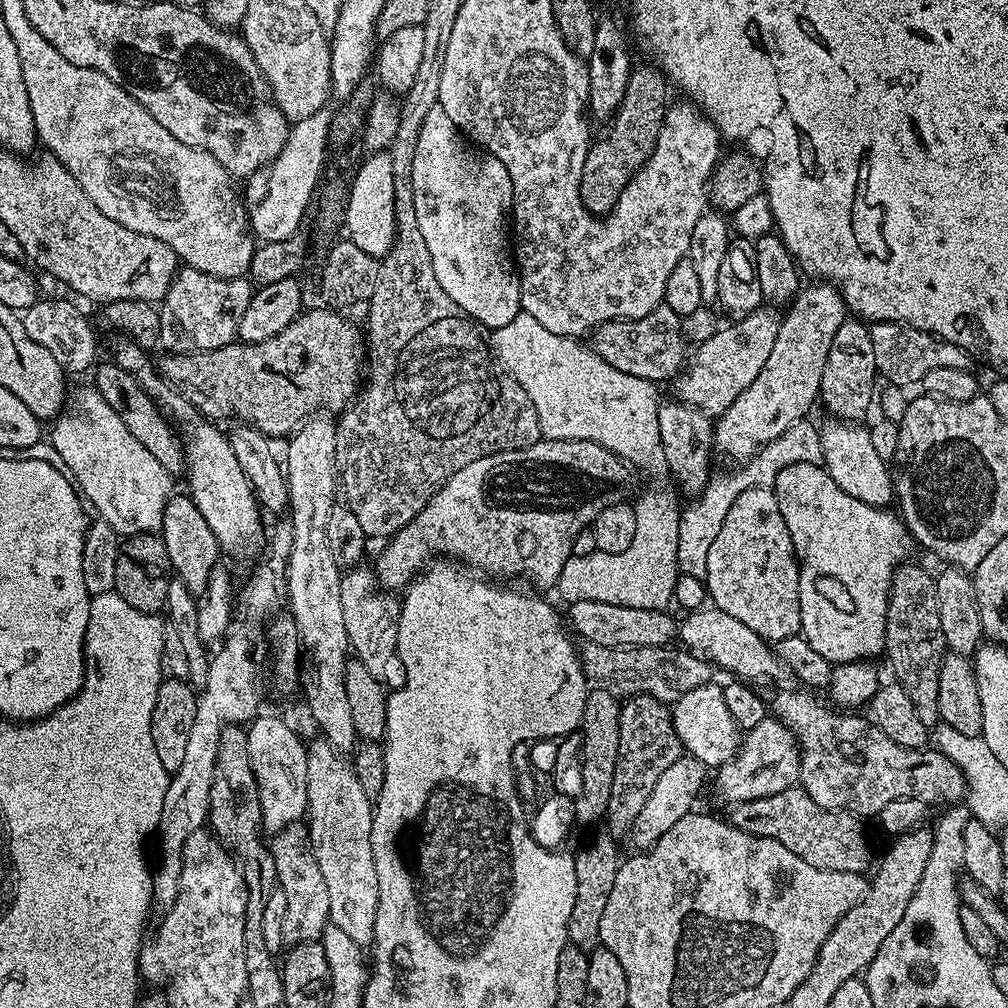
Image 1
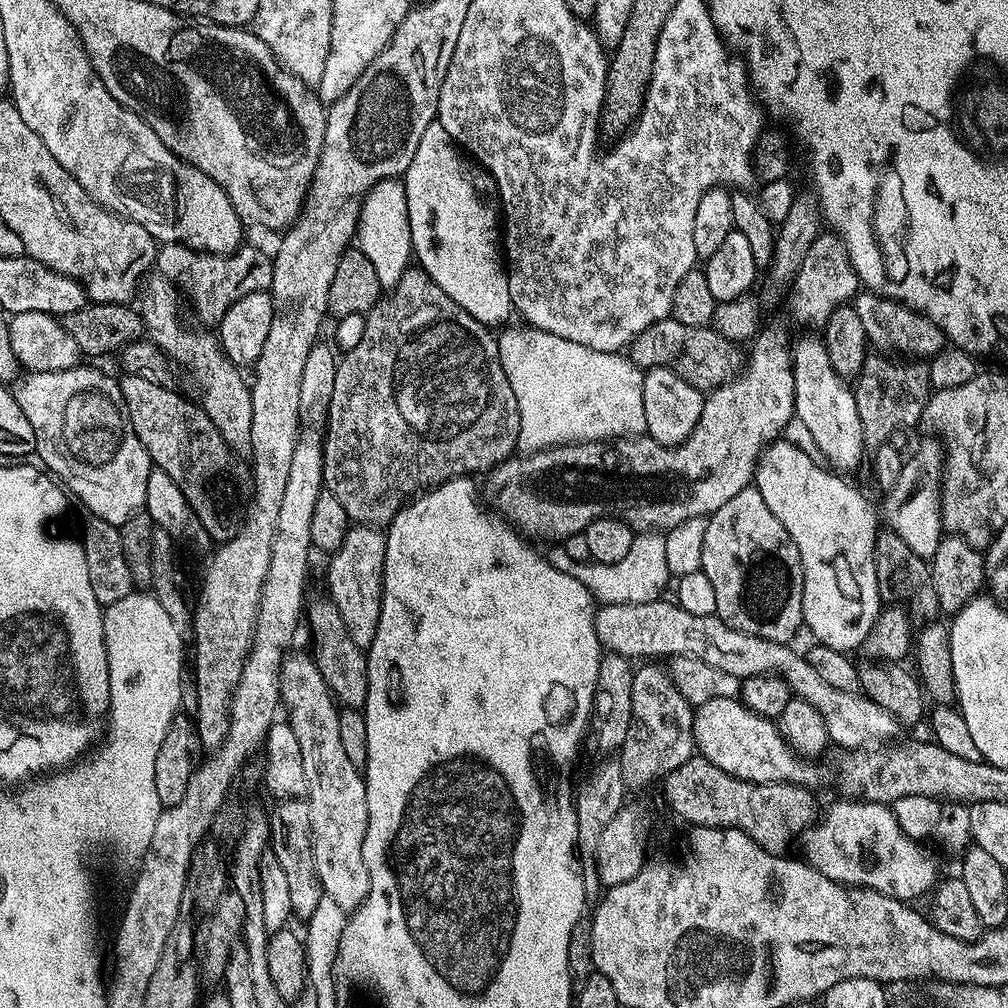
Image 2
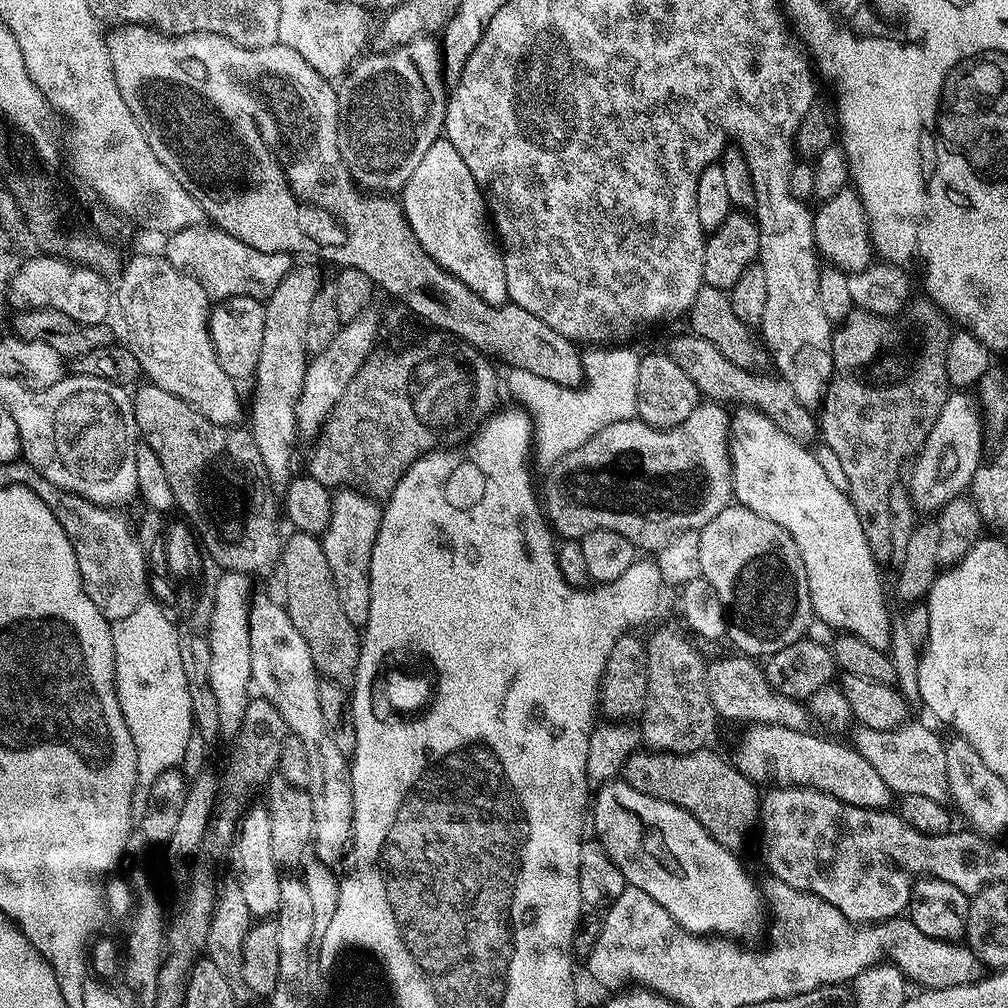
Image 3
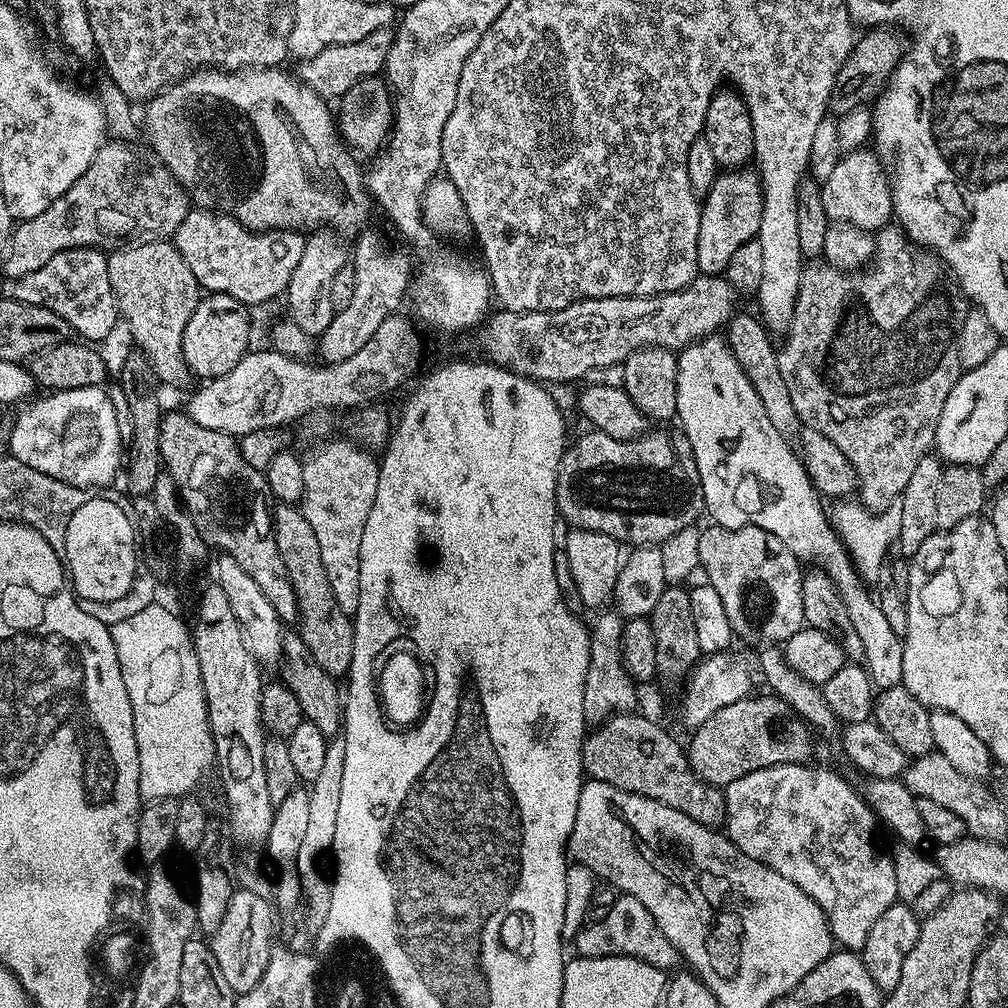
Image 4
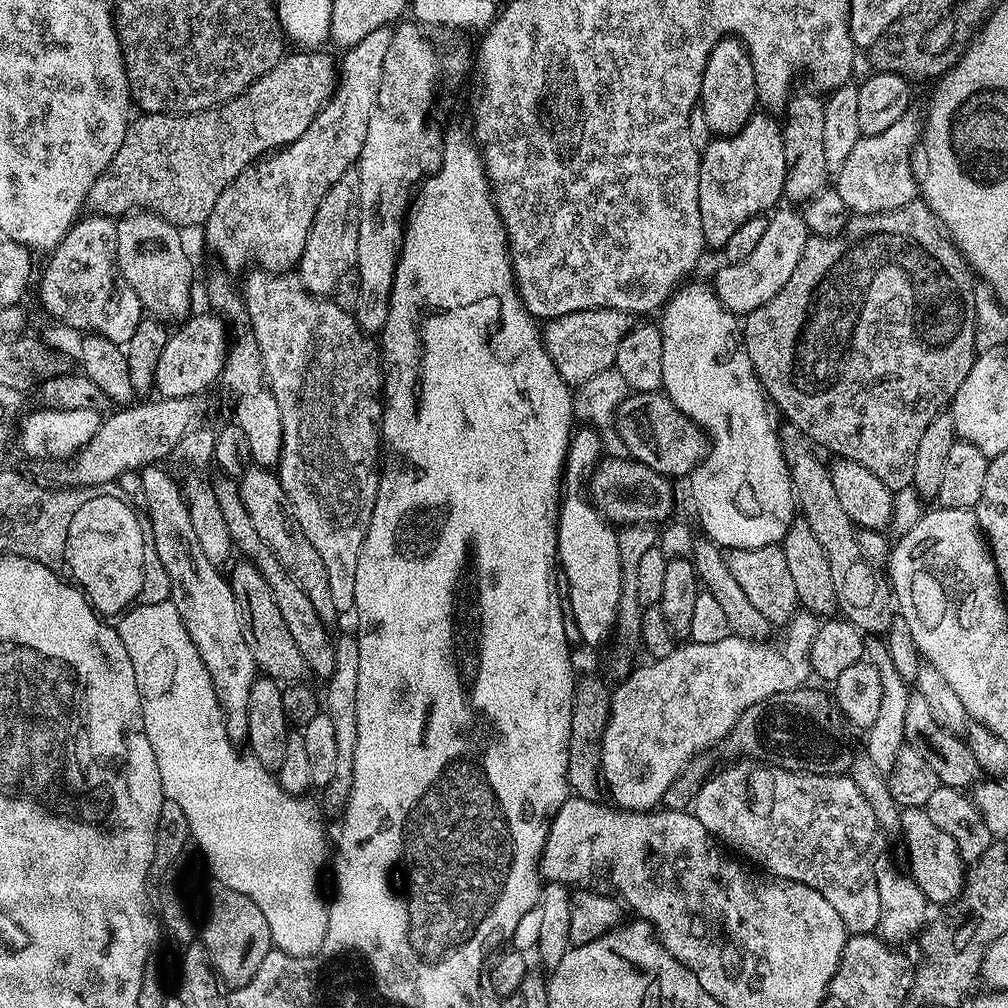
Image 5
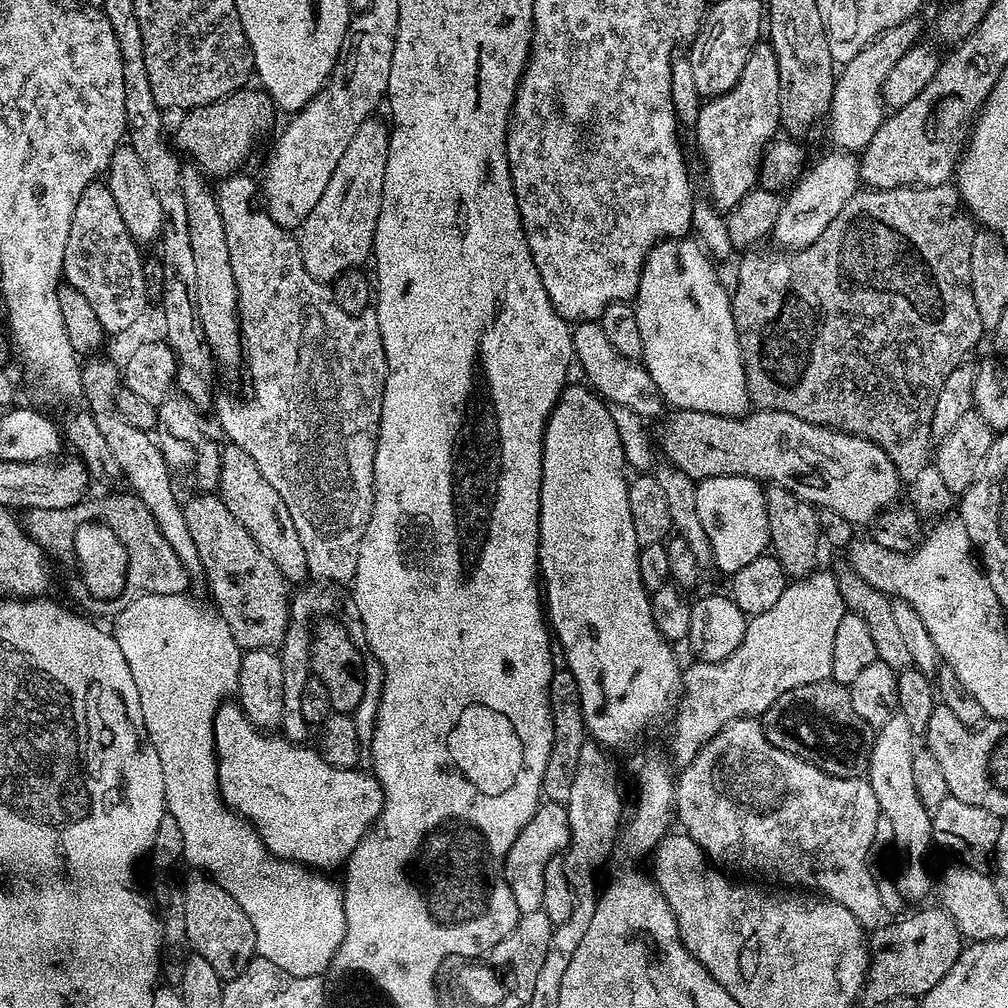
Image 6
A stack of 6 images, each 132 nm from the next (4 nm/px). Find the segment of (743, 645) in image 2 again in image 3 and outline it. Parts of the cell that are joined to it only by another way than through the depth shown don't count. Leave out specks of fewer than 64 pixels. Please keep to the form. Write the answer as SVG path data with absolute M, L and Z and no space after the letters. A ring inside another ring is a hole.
M905 722L894 730L870 730L860 726L855 729L854 746L882 774L882 782L890 786L894 794L909 796L919 794L922 798L934 798L934 802L948 804L948 783L944 765L945 741L932 728L924 724Z

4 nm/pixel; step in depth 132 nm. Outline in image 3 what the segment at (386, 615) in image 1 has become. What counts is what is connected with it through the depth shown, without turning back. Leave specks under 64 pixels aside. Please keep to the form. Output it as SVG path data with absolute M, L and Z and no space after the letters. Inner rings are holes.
M355 488L337 491L332 497L328 529L322 534L326 562L330 562L330 574L334 574L334 586L338 590L338 602L342 602L342 610L346 613L346 618L350 618L350 622L358 629L363 629L364 623L370 618L370 574L368 571L370 570L370 554L380 529L381 511L381 505L373 497L358 492Z

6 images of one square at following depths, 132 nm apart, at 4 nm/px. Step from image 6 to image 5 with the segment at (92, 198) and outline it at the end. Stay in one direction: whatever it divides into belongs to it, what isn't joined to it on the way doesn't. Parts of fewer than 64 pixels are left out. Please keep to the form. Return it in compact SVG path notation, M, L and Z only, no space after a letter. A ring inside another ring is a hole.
M84 214L77 219L72 225L71 230L60 240L59 246L53 248L47 257L48 265L44 268L44 273L40 276L40 300L44 303L45 308L52 314L56 320L61 320L68 328L84 328L85 333L96 333L105 336L110 342L114 342L121 346L125 346L130 342L130 338L134 335L134 330L138 329L138 324L142 317L142 309L140 307L140 299L138 294L134 294L134 290L126 282L126 278L120 273L118 266L118 258L116 257L116 220L110 216L102 216L99 214Z

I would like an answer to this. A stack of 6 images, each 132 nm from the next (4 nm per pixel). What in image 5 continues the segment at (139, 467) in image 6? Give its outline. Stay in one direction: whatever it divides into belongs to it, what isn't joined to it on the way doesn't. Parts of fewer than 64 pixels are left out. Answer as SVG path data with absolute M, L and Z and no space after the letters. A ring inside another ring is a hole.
M164 466L139 469L145 495L144 508L152 519L150 539L168 575L172 605L178 610L178 618L182 618L182 626L186 626L186 634L190 634L190 642L194 642L194 650L198 650L198 658L202 658L210 674L215 697L223 710L227 736L234 742L242 742L248 734L250 689L258 675L250 646L244 637L242 613L236 606L225 573L220 573L223 571L218 565L206 558L198 542L198 534L194 534L194 526L190 526L188 504L184 501L181 485L160 467Z

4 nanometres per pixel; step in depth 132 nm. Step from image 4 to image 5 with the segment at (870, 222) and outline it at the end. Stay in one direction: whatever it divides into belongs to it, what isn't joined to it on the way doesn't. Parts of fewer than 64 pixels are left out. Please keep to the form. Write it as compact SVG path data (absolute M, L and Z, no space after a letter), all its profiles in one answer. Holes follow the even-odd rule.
M905 114L898 118L898 122L894 122L894 126L882 130L882 134L860 137L854 150L846 154L846 162L842 162L834 172L836 193L849 213L889 212L917 199L918 189L916 177L912 174L911 155L917 147L921 131L921 121L916 121L912 114Z

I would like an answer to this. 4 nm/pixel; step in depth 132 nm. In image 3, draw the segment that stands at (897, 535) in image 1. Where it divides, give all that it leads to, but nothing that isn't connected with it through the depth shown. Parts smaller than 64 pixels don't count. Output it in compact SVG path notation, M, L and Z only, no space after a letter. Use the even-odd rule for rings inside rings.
M956 390L948 395L934 426L930 426L930 434L926 434L922 446L911 461L912 473L909 474L908 480L906 479L906 487L911 496L912 506L917 513L935 514L946 502L969 491L984 454L984 426L982 417L977 411L977 401L968 395L969 393L964 390ZM745 406L735 410L737 412L733 416L731 413L730 431L726 436L735 503L754 510L754 514L762 514L762 518L770 518L770 522L782 526L790 538L794 538L798 554L802 554L812 611L817 621L821 620L841 633L856 635L870 646L887 649L887 644L892 640L892 620L884 605L884 590L880 586L881 569L872 556L862 526L858 526L858 514L847 493L830 484L825 471L818 464L815 451L787 437L766 414Z

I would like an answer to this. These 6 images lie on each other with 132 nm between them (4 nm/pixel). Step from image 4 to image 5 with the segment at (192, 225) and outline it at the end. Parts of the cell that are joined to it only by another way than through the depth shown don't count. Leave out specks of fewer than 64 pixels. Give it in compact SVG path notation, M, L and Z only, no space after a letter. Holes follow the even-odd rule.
M385 26L378 30L370 30L370 34L366 34L366 38L362 38L357 44L349 44L343 49L344 57L339 57L338 60L338 76L339 80L336 89L332 91L332 97L328 103L321 107L320 113L310 122L310 126L306 126L306 134L302 134L292 144L285 144L283 148L275 149L263 158L255 160L253 164L246 170L242 170L242 174L238 174L238 178L234 182L230 182L230 186L226 186L222 190L222 194L218 194L218 200L214 202L214 208L210 210L208 219L202 225L204 231L204 240L210 247L216 251L216 256L221 260L223 267L229 273L236 274L239 268L247 269L248 263L253 260L253 265L259 266L261 269L267 270L272 274L282 274L287 270L292 270L299 265L300 255L306 246L306 234L310 230L310 226L314 222L314 214L318 210L318 202L322 202L322 198L326 194L326 190L330 190L330 186L334 186L334 182L338 182L343 178L345 172L349 171L360 158L362 150L362 142L366 140L366 122L370 122L370 114L374 110L374 102L378 94L378 86L382 82L382 61L386 58L386 49L390 46L390 38L392 37L393 29Z

